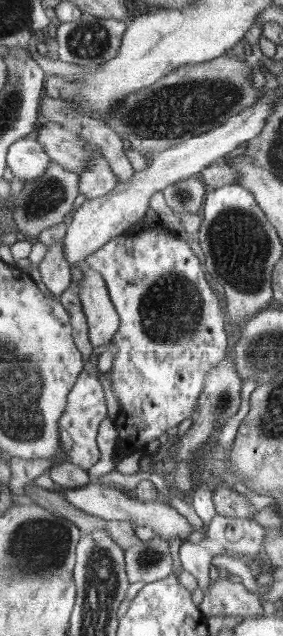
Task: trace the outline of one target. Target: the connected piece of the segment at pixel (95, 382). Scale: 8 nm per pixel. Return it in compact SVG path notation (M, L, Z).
M83 371L70 392L67 410L63 412L62 419L59 420L59 434L62 436L64 457L87 472L102 459L102 449L99 448L98 436L99 427L102 426L103 422L106 422L107 414L109 414L107 396L105 396L107 388L108 383L101 377Z

